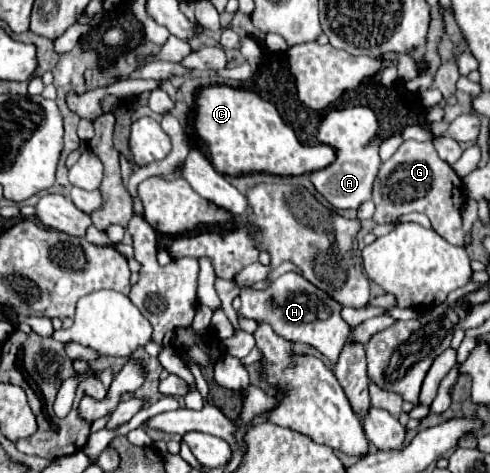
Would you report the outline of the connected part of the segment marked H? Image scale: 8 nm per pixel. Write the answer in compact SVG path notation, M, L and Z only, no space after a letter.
M295 271L281 275L275 283L271 283L267 289L251 289L241 287L241 307L237 309L239 319L253 319L257 323L267 323L273 327L273 331L291 341L291 343L307 343L321 351L329 361L337 361L351 327L341 317L341 303L331 299L325 291L311 285L305 277L297 275Z

